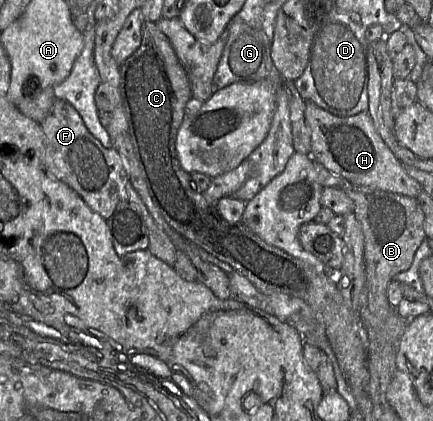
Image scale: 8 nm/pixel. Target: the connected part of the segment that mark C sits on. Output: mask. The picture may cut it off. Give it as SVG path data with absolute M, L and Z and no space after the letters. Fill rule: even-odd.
M144 21L142 41L139 48L121 65L119 90L129 127L129 136L135 156L139 162L146 187L158 211L169 225L188 241L203 249L218 260L230 265L246 277L261 293L271 295L283 293L308 303L324 324L326 335L335 355L338 367L354 394L368 394L370 381L368 369L367 334L360 317L347 306L337 286L335 274L317 271L303 260L284 250L272 246L242 224L226 221L218 212L217 200L207 198L194 188L191 174L185 171L178 159L176 139L185 118L185 107L192 98L188 74L179 61L168 37L161 32L156 22Z

